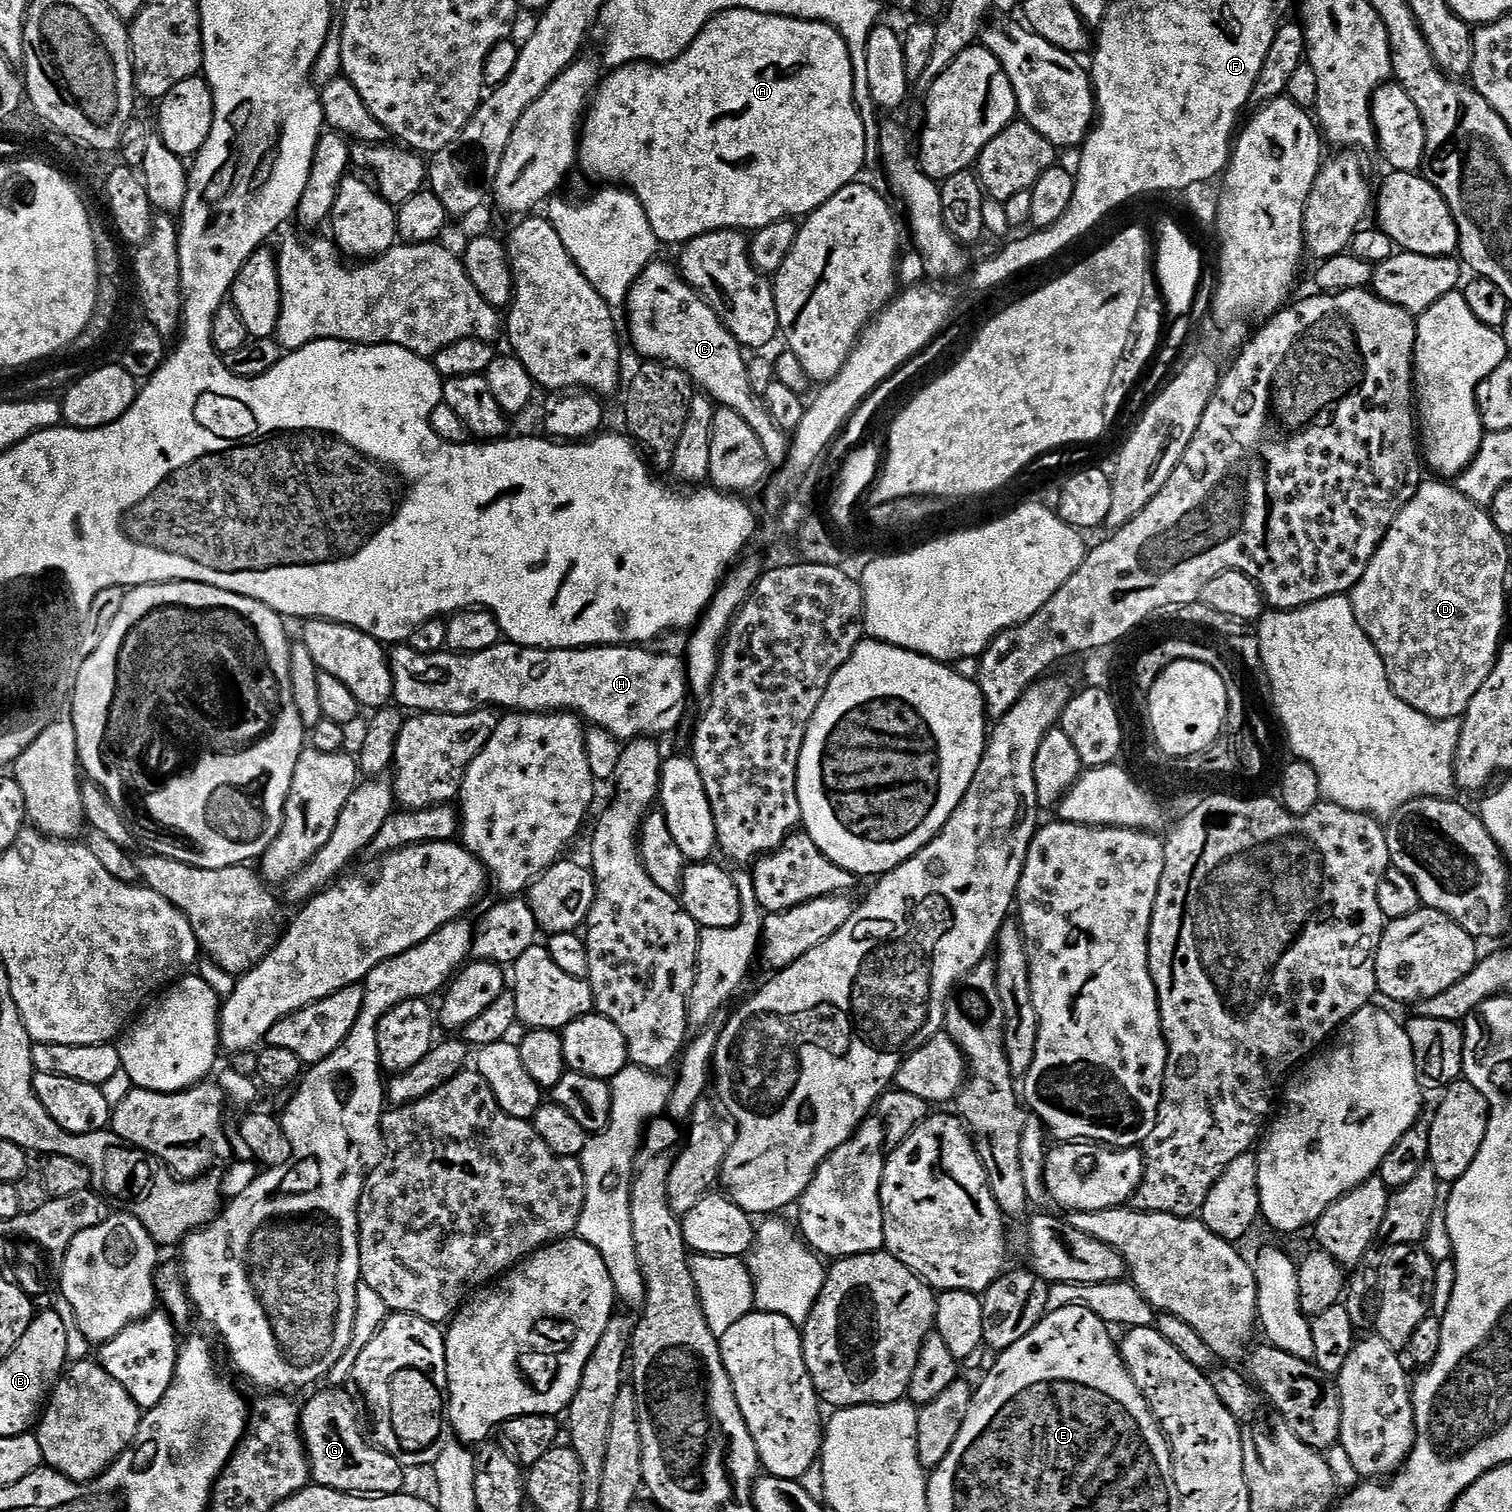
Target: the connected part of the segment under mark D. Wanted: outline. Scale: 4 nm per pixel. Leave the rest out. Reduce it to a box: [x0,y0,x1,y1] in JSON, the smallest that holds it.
[1350,482,1509,720]

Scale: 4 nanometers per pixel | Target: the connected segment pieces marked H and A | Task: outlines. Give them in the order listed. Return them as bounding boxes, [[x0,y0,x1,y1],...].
[[390,642,690,742],[578,8,868,246]]

